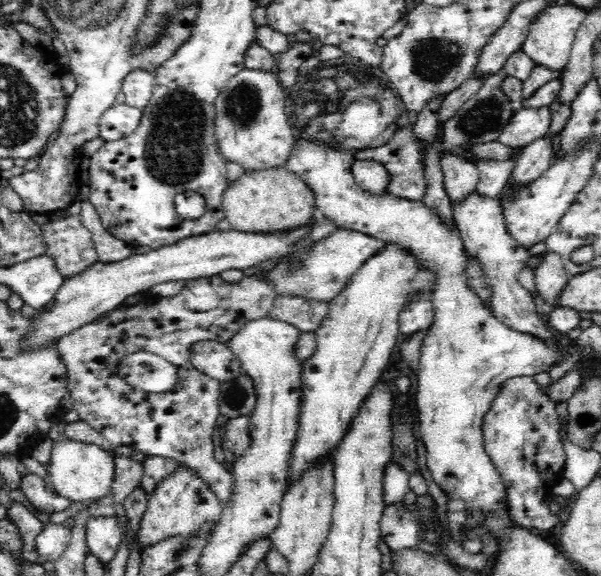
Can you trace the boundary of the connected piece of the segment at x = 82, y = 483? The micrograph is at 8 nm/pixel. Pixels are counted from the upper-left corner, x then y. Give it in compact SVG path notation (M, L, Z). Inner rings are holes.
M61 437L55 440L53 451L47 462L49 476L47 482L55 487L55 493L73 503L99 500L106 497L112 489L115 478L114 455L93 443L80 443Z

